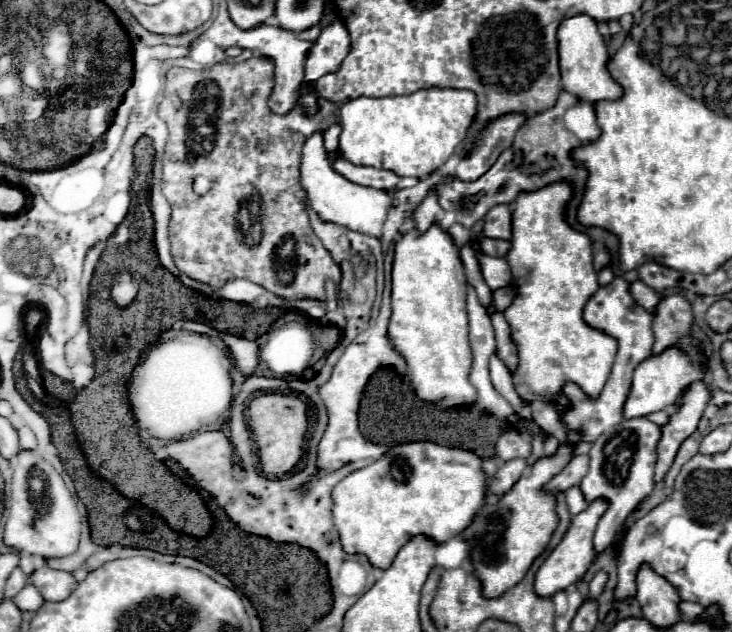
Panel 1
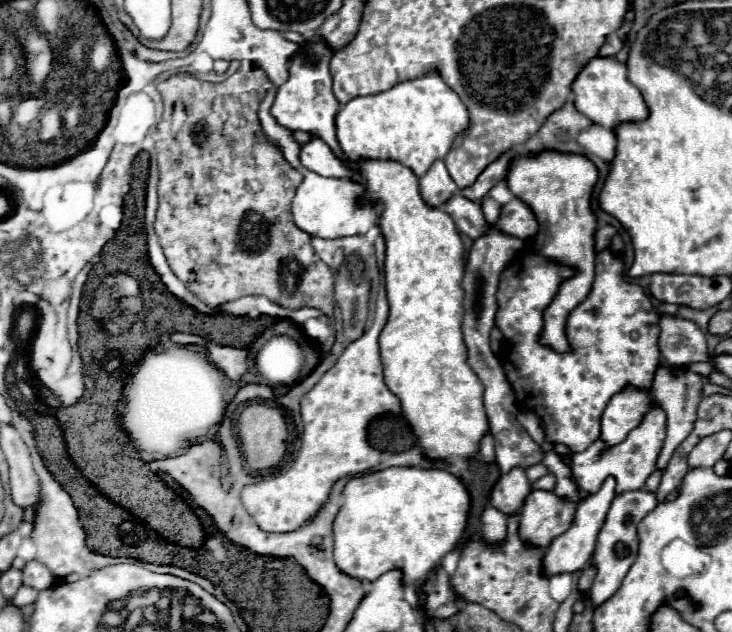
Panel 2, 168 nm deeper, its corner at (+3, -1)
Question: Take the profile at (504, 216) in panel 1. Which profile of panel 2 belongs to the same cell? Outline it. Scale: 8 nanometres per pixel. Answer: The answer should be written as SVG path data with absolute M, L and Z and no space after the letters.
M512 199L502 207L502 215L496 223L498 229L504 229L504 233L512 233L514 237L520 239L532 239L538 233L538 219L532 213L532 209L520 201Z

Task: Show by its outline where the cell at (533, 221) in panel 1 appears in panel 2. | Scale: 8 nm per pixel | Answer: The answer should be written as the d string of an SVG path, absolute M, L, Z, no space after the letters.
M552 149L526 153L508 171L510 191L524 203L528 203L536 213L536 219L540 221L540 233L536 233L536 237L530 241L530 247L544 257L552 257L554 261L560 261L564 265L578 267L576 277L560 285L556 301L552 301L552 305L544 313L542 341L544 345L552 345L552 349L568 349L568 341L564 341L564 321L568 313L586 299L594 281L596 215L592 211L590 199L596 181L598 169L588 157L578 153L560 153Z

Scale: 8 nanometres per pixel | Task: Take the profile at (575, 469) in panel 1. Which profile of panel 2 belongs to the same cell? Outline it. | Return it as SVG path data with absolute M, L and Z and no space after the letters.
M534 489L520 511L518 537L528 545L546 549L554 537L570 527L574 509L576 503L560 499L552 491Z

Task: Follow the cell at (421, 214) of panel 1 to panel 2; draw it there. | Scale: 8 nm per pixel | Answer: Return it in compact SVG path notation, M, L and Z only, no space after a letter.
M434 161L432 167L426 171L424 177L420 177L420 193L428 205L444 205L452 193L458 193L456 185L452 185L452 177L448 177L448 169L444 161Z

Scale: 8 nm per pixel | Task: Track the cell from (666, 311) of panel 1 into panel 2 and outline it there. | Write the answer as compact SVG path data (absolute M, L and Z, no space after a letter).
M662 363L660 369L656 371L654 377L654 385L652 385L652 397L656 397L656 401L660 401L660 405L664 405L664 411L668 413L668 435L664 441L664 447L658 455L656 461L656 469L666 469L674 449L688 437L688 433L694 429L694 421L696 421L696 409L702 401L702 377L696 373L682 373L682 375L674 375L670 365Z

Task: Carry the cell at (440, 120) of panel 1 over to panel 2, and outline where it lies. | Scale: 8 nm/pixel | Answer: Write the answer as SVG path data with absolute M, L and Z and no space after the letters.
M428 73L420 79L396 83L392 89L376 95L354 97L336 113L336 137L348 159L400 161L402 165L408 165L418 177L422 177L428 171L432 161L444 159L456 135L460 135L466 127L468 127L468 109L464 109L464 103L460 101L460 97L456 97L456 93L442 81L438 73Z

